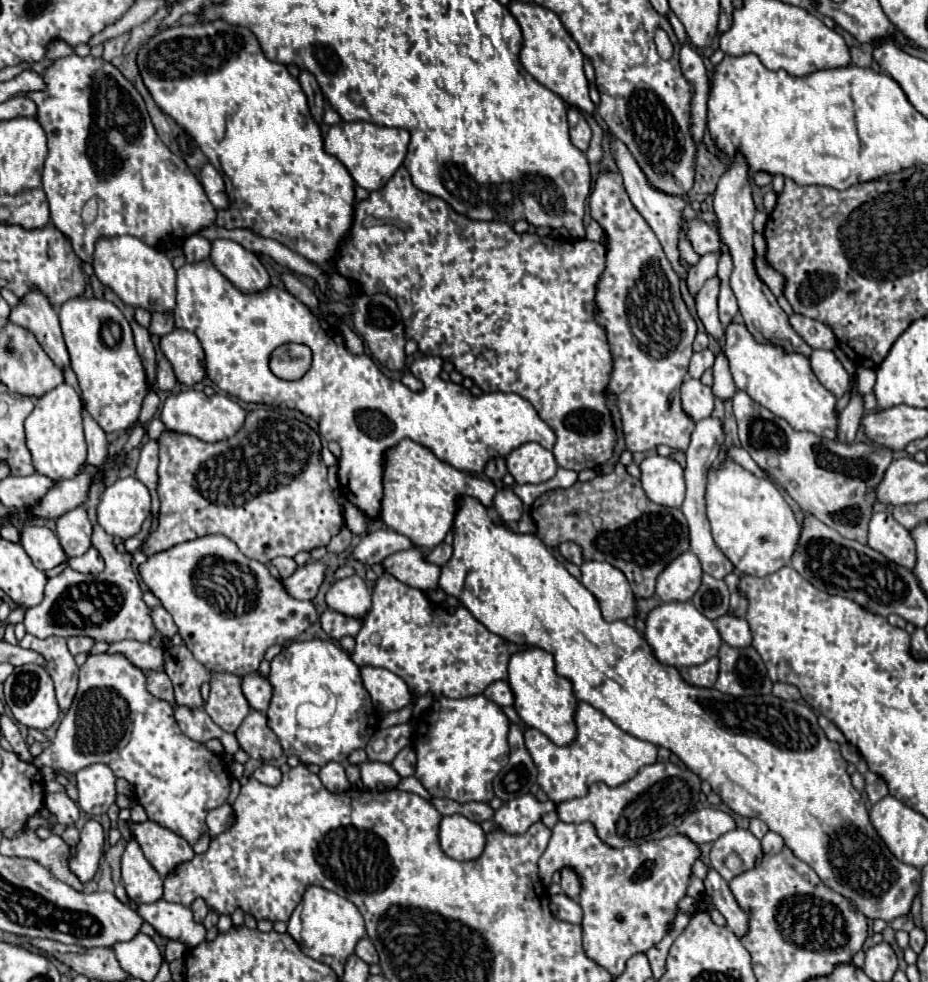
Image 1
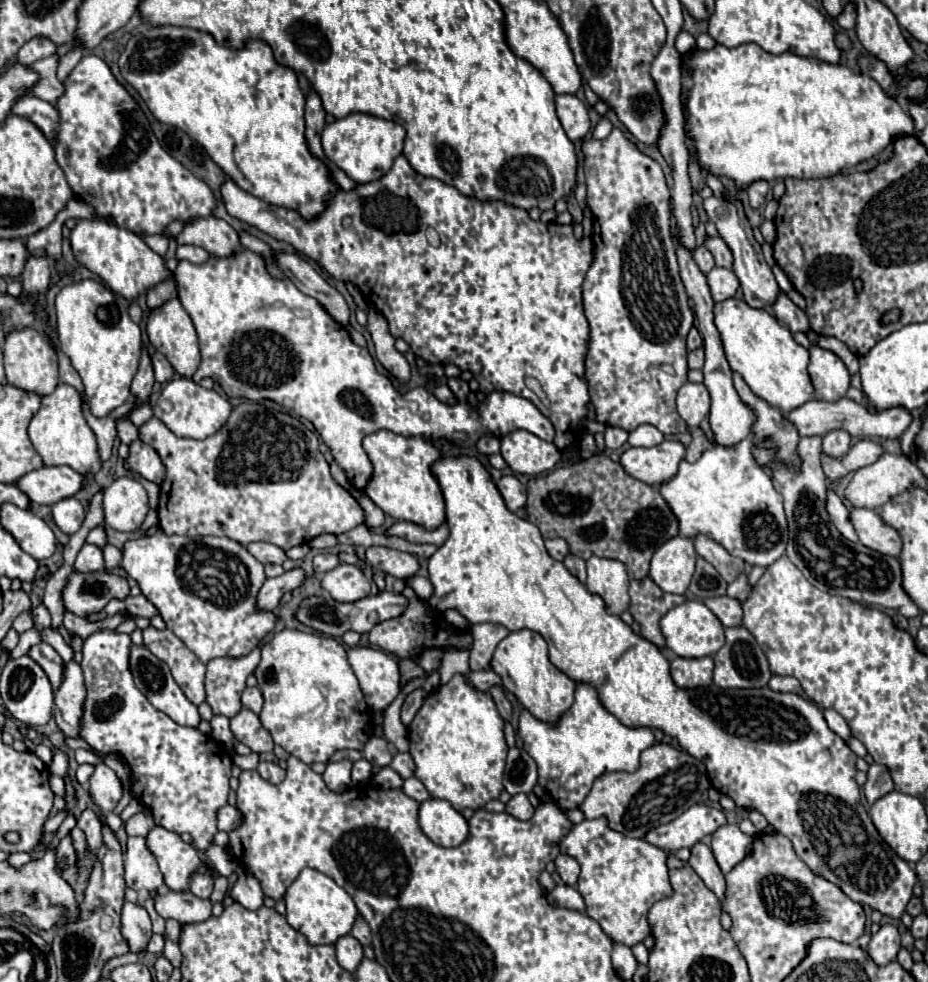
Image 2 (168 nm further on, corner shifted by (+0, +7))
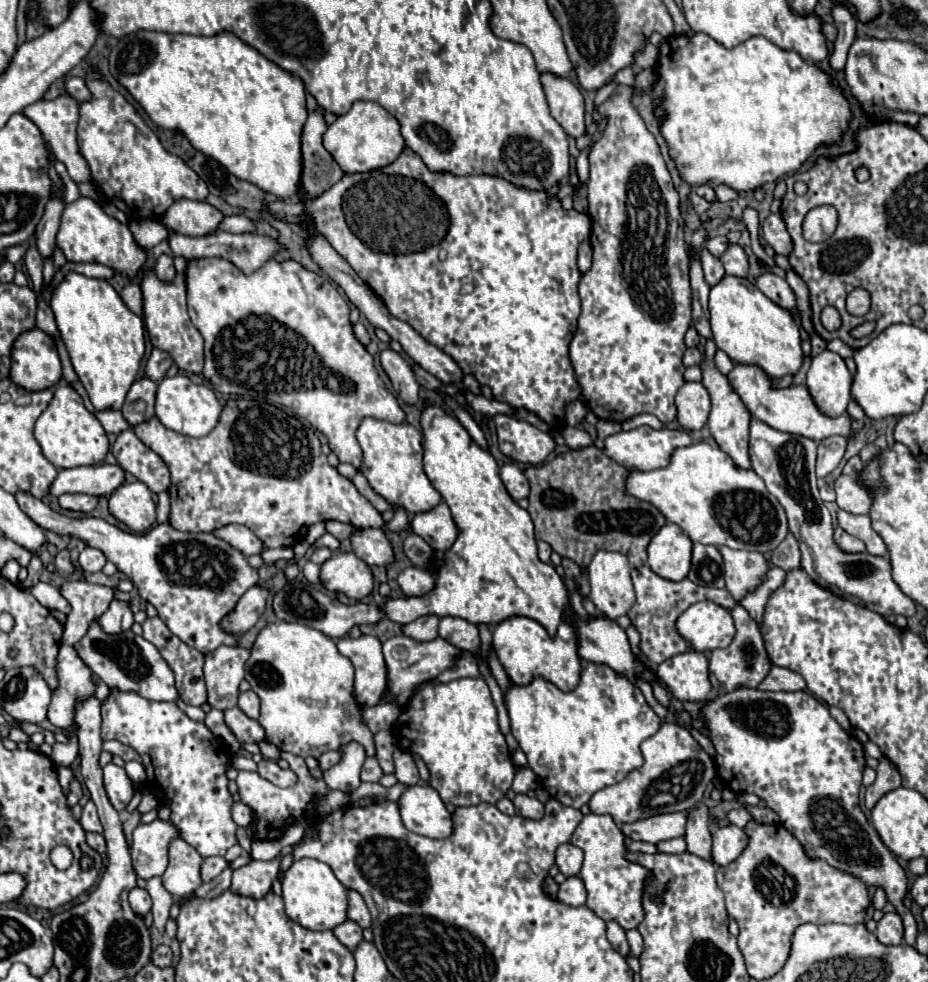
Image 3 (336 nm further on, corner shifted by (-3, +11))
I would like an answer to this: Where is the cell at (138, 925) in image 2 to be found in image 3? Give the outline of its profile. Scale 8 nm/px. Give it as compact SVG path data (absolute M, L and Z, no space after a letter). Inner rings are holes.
M138 886L130 890L128 900L130 900L132 910L134 910L138 916L144 916L144 914L146 914L146 912L150 912L150 908L152 908L150 894L148 894L144 888L138 888Z

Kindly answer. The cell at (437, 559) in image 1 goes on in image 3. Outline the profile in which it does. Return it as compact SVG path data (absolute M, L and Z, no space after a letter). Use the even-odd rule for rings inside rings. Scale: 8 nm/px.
M328 520L326 522L326 532L330 532L338 540L344 540L354 532L354 528L350 524L344 524L344 522L338 522L338 520Z

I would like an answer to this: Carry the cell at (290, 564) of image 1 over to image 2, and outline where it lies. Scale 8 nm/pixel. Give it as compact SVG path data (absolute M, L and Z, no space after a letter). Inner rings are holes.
M257 542L257 544L249 544L247 550L249 550L259 562L263 562L263 564L269 564L269 562L273 562L273 564L283 564L283 562L287 560L285 550L281 550L281 548L275 546L275 544Z

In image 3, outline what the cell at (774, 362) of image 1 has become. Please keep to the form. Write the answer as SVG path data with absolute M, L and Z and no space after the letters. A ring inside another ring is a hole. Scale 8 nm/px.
M724 276L710 288L708 308L714 342L732 358L732 362L760 364L760 368L764 368L764 372L774 380L800 370L804 354L800 348L800 330L794 318L788 310L766 298L750 280Z

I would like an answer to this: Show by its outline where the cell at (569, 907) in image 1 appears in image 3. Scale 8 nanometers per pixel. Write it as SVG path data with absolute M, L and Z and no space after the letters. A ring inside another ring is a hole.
M578 876L568 878L564 884L560 884L558 900L568 906L582 906L586 902L586 888L584 882Z

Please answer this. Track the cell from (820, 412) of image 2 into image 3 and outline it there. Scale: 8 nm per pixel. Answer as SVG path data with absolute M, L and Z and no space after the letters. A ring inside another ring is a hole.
M734 364L734 368L730 370L730 374L726 378L728 378L730 386L734 388L734 392L740 396L740 400L744 402L744 406L748 408L748 412L754 418L762 420L764 424L768 424L780 432L806 436L816 442L820 442L828 436L834 436L834 434L850 436L850 416L842 414L836 420L832 420L830 416L824 416L816 408L806 386L778 388L778 386L774 386L774 380L756 364Z

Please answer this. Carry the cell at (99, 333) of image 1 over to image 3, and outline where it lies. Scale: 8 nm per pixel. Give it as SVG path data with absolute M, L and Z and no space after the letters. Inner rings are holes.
M66 272L62 282L54 286L52 298L50 298L50 308L54 312L58 332L68 348L72 366L78 374L78 380L86 388L92 406L98 412L100 410L120 410L132 382L136 380L136 374L138 374L138 368L140 368L140 362L144 356L144 322L142 322L142 318L126 308L126 304L122 302L118 292L110 286L110 282L98 280L98 278L88 278L78 272Z

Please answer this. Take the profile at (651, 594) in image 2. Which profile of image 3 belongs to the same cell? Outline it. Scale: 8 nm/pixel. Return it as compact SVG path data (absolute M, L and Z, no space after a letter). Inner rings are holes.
M646 564L632 570L632 582L634 582L634 590L636 590L636 604L630 608L628 618L632 620L632 626L640 632L642 654L652 664L662 664L664 660L668 660L676 654L692 650L688 640L684 640L676 630L676 620L688 606L692 606L694 602L700 602L700 600L712 600L728 610L732 610L736 606L736 600L732 600L728 590L720 590L720 588L712 588L712 586L698 586L698 584L690 582L688 578L684 578L680 582L672 582L672 580L666 580L666 578L654 574L650 570L650 566L646 566Z

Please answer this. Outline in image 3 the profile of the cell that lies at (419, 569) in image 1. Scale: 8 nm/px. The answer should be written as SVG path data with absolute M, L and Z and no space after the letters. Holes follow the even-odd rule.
M364 528L356 530L350 536L352 552L362 558L368 566L386 566L394 560L394 552L390 540L380 528Z

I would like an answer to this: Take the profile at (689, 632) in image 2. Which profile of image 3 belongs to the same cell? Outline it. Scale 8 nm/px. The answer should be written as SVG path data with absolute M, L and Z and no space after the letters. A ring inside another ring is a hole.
M710 600L692 604L678 618L676 628L698 652L726 648L736 634L730 610Z

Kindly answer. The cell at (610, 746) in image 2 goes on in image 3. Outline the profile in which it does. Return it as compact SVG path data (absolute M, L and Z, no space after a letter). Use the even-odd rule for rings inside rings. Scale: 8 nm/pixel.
M588 662L588 666L582 670L580 684L572 692L562 692L544 678L534 678L526 686L510 684L508 692L504 694L504 704L510 716L512 734L524 750L528 766L542 780L542 786L552 798L572 808L588 804L596 790L612 786L624 780L632 770L640 768L644 764L640 744L660 728L660 718L646 704L640 688L634 686L626 676L616 674L606 664Z

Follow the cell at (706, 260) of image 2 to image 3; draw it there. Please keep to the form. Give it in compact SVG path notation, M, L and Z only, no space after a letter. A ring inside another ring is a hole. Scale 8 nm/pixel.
M714 236L714 238L710 238L710 240L706 242L706 248L708 248L714 256L722 256L728 246L730 246L730 242L728 242L726 236Z

